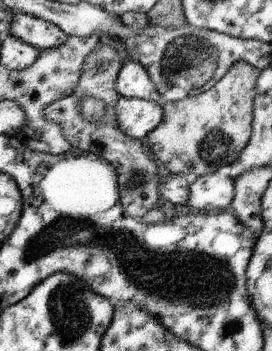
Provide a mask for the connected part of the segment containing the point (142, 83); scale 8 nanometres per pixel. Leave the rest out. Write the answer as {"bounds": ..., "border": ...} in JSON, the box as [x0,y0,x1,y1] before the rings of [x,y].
{"bounds":[117,61,162,102],"border":[[[136,61],[123,64],[117,80],[117,90],[122,97],[148,99],[162,102],[161,94],[147,69]]]}

